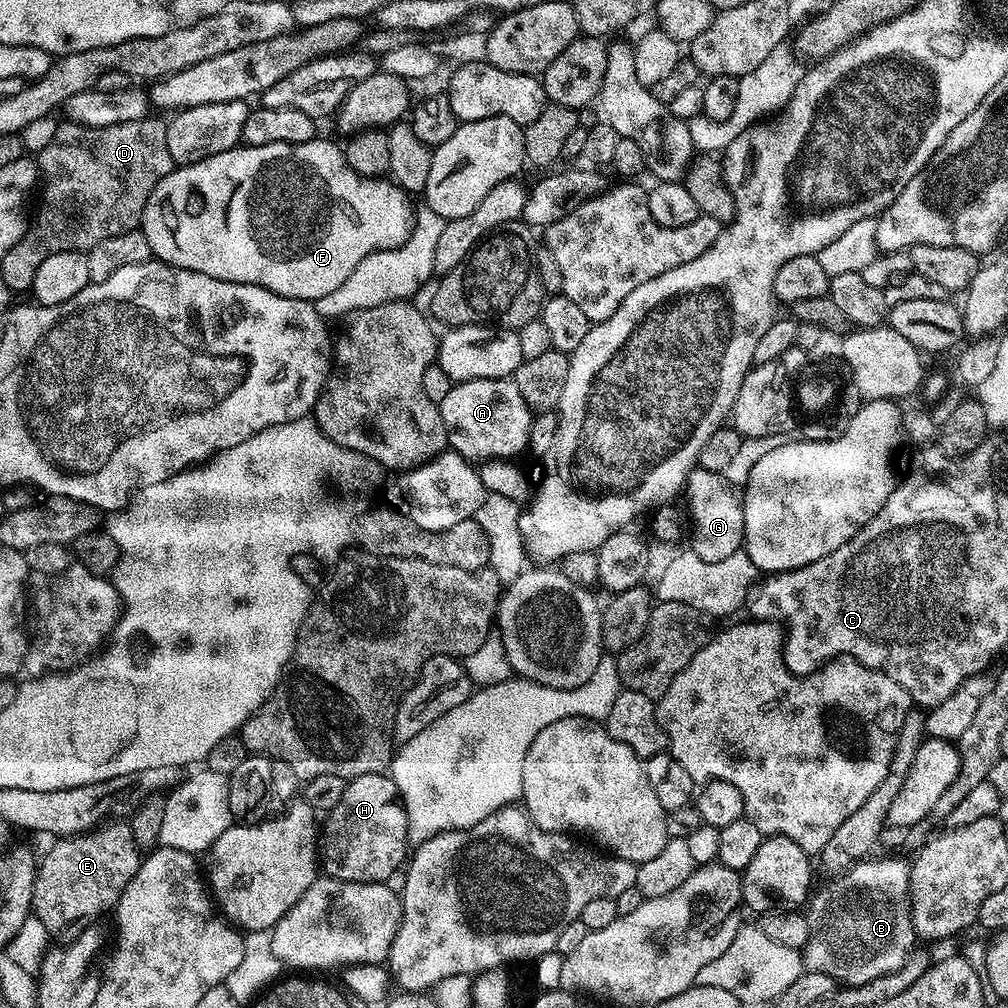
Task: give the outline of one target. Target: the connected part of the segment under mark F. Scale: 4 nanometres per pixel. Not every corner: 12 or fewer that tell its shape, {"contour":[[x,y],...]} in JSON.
{"contour":[[339,143],[173,167],[140,228],[171,268],[313,302],[414,208]]}

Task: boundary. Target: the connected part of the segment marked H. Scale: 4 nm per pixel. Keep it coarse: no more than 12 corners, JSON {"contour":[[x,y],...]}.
{"contour":[[391,775],[351,777],[323,817],[318,864],[388,882],[409,852]]}

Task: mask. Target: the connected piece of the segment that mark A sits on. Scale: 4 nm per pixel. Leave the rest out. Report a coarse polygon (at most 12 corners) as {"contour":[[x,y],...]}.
{"contour":[[515,379],[461,380],[439,397],[451,451],[512,460],[532,439]]}

